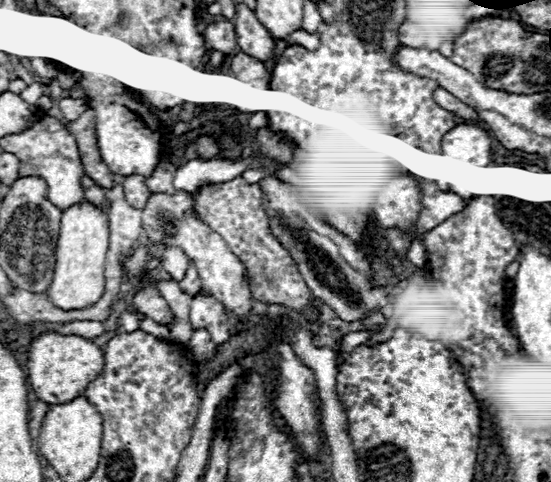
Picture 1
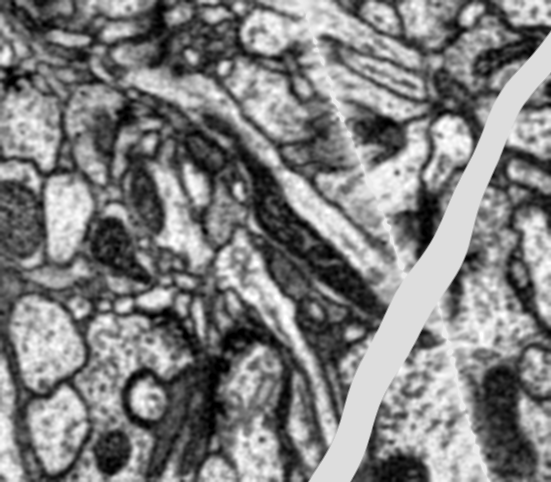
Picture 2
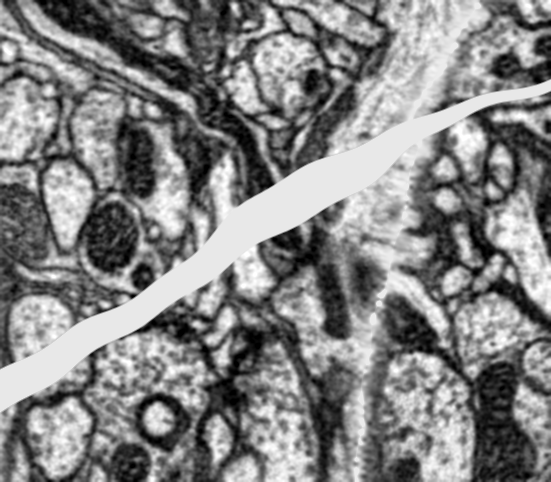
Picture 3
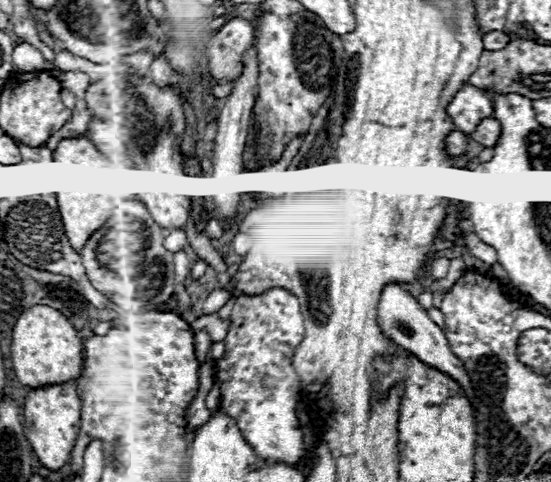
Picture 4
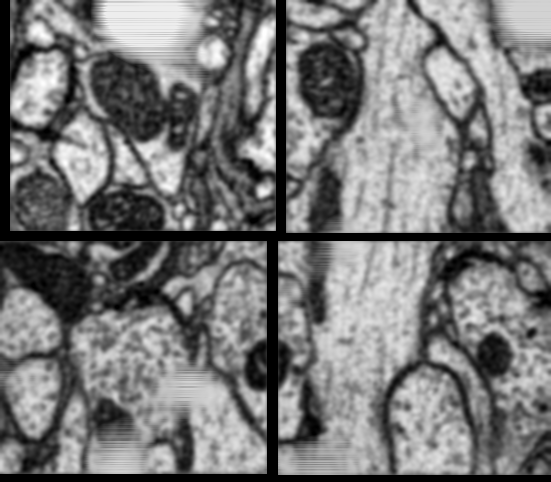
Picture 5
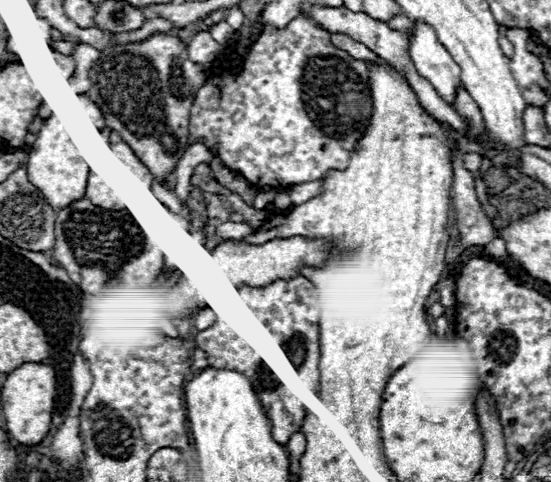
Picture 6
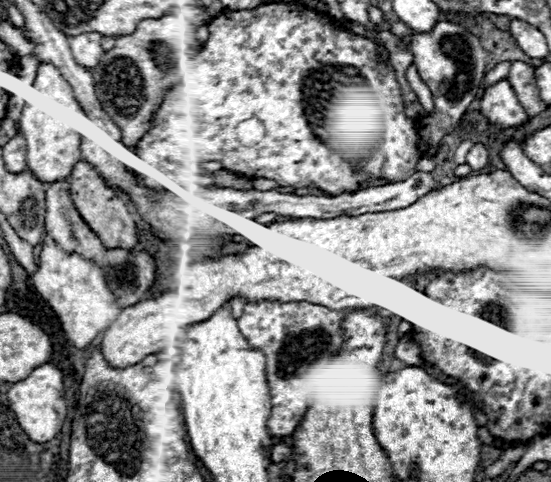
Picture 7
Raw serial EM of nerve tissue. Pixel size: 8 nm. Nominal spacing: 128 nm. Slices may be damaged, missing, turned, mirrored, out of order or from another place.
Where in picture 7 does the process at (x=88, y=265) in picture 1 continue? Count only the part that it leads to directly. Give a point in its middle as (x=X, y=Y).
(x=52, y=136)

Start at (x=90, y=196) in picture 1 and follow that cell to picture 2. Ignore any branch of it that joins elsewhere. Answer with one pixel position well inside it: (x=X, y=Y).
(x=66, y=162)

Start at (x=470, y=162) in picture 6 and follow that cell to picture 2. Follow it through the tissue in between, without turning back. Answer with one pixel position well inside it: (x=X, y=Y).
(x=396, y=180)

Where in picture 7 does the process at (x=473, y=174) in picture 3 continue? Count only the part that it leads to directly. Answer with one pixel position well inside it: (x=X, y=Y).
(x=410, y=4)

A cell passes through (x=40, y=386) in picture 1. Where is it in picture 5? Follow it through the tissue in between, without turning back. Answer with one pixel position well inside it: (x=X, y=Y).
(x=27, y=324)

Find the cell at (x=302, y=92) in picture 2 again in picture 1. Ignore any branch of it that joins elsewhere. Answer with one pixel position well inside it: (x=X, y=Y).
(x=312, y=19)

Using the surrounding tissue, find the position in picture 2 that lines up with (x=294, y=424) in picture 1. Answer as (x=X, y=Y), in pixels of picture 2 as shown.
(x=282, y=410)

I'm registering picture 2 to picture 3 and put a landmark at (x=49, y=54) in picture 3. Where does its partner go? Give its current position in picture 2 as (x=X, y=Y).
(x=48, y=52)

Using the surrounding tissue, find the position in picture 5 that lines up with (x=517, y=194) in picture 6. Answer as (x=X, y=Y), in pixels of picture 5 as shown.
(x=516, y=193)

